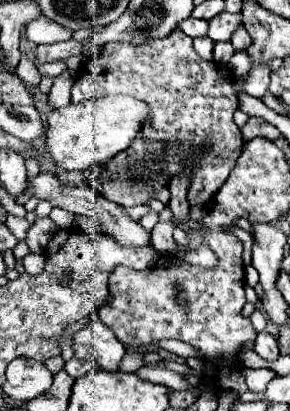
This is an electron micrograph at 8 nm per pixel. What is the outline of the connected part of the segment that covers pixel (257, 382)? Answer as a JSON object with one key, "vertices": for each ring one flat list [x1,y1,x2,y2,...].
{"vertices":[[236,362,236,366,242,370,244,378,246,378,246,384,252,392,264,392,268,382,274,378,274,372,268,370,268,368,262,368,262,370,252,370,252,368,246,368,242,366,240,362]]}

